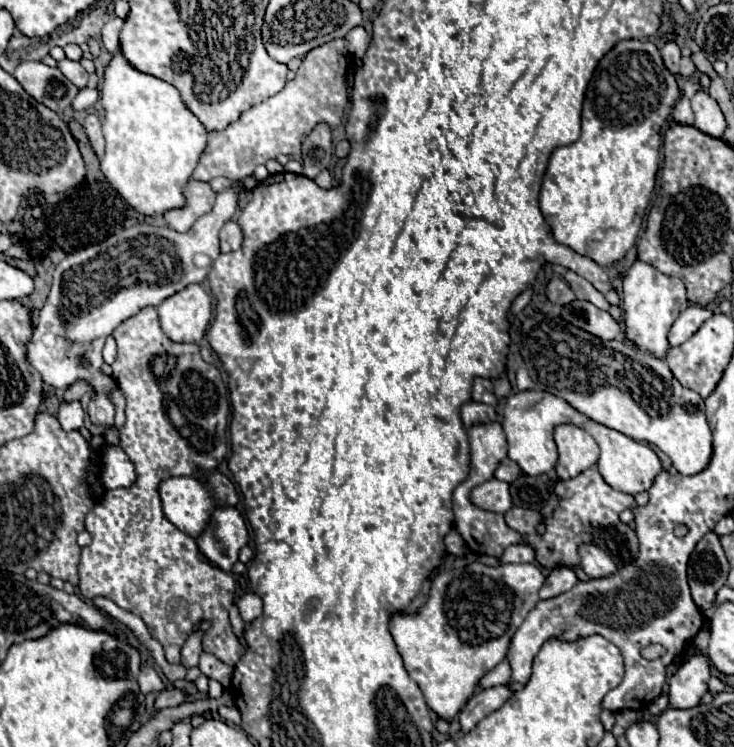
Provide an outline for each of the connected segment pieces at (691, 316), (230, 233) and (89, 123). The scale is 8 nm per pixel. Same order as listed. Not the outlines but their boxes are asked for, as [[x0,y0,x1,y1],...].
[[669,305,713,347],[219,221,243,253],[83,115,105,157]]

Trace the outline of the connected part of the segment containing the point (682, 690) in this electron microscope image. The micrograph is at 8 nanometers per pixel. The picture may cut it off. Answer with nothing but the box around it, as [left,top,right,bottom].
[669,655,709,709]

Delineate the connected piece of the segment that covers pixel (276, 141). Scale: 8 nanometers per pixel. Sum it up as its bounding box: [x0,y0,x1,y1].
[191,39,349,181]

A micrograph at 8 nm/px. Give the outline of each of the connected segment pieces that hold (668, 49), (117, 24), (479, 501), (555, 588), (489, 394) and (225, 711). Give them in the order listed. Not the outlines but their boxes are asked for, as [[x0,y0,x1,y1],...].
[[661,41,681,75],[103,17,123,53],[471,479,513,513],[539,567,577,599],[473,377,499,407],[218,706,241,725]]

